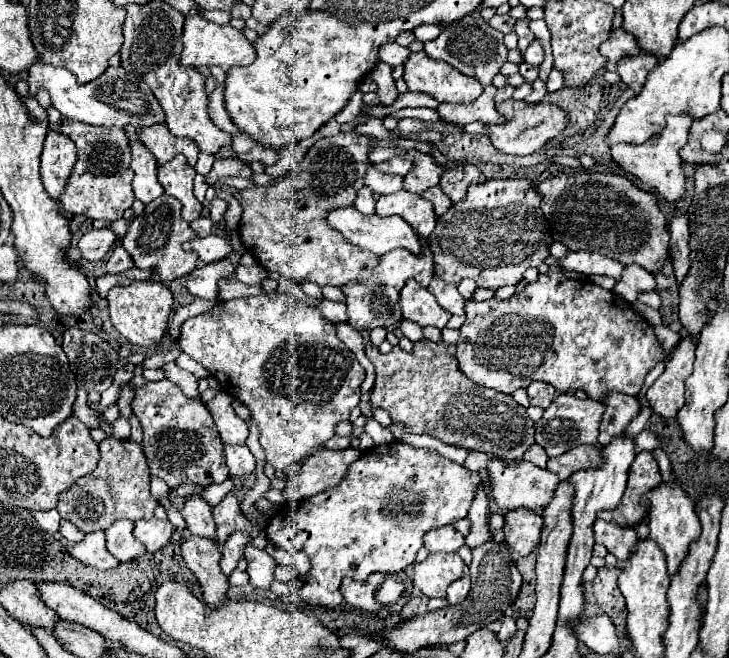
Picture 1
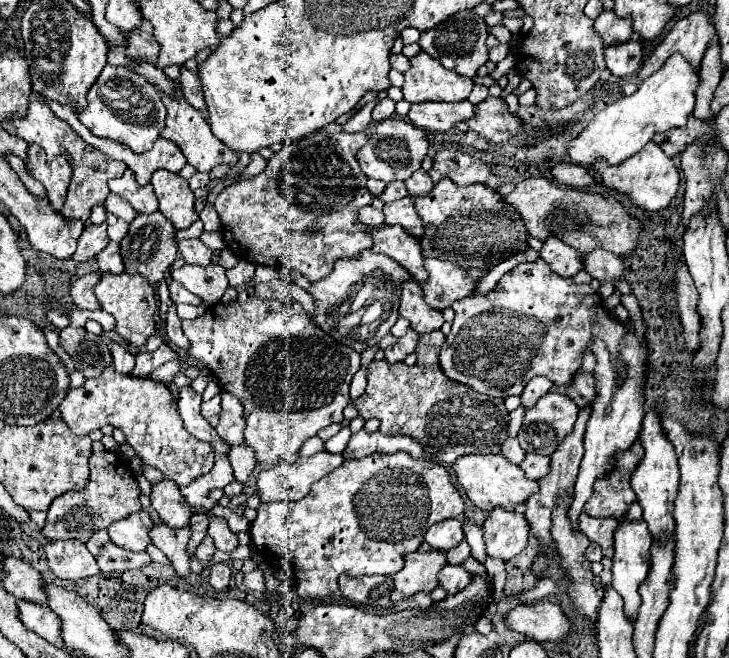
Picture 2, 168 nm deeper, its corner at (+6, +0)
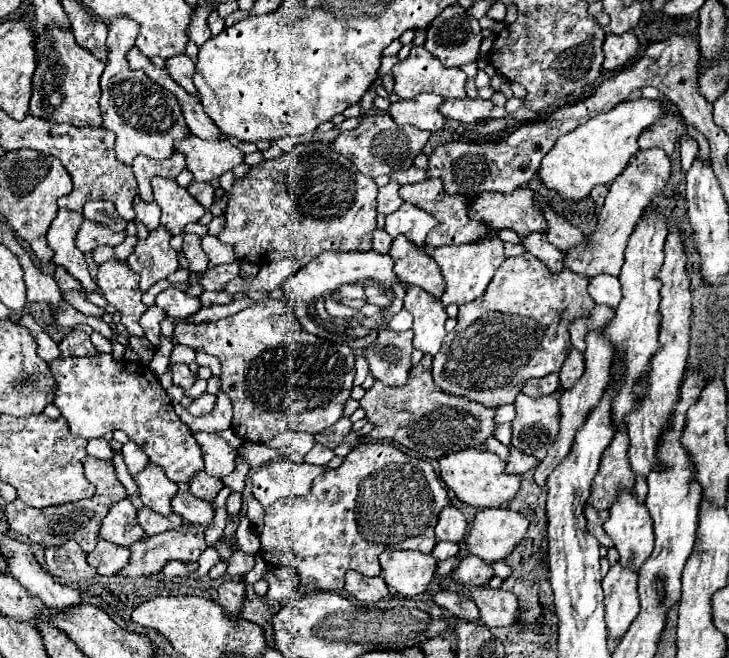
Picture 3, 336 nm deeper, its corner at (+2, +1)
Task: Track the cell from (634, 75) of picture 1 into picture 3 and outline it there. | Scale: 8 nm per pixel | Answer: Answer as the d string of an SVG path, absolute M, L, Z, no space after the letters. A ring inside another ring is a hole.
M625 32L621 36L613 36L613 34L607 34L605 38L605 44L603 44L603 54L605 54L605 62L603 62L603 68L605 70L617 70L617 68L623 68L627 66L635 54L637 54L637 38L635 34L631 32Z

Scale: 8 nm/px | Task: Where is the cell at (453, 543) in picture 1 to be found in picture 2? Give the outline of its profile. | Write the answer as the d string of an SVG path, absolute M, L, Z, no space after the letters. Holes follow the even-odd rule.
M447 519L447 521L431 525L429 531L425 533L425 541L431 547L443 549L443 551L449 551L449 549L457 547L463 541L461 521L459 519Z

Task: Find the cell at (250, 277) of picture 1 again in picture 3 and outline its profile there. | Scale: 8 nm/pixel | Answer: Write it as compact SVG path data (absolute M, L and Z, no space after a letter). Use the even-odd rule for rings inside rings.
M209 234L201 236L201 248L209 258L209 268L237 260L233 248L229 248L229 244L223 244L217 236L209 236Z

